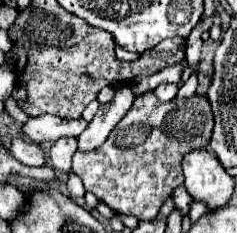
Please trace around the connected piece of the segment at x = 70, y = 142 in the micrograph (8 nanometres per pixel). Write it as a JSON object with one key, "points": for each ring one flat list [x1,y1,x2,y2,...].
{"points":[[64,137,54,141,50,155,48,155,48,163,52,165,54,171,60,173,70,173,72,171,72,158,76,153,76,139,74,137]]}

